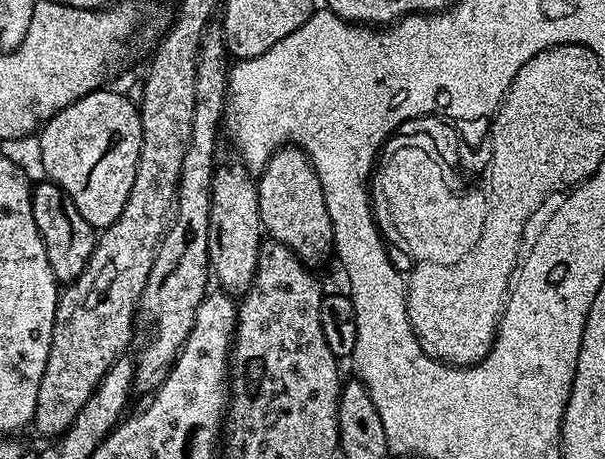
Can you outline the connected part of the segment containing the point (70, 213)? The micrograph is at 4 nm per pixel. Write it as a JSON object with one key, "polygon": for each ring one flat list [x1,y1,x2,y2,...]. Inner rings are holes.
{"polygon":[[49,181,41,182,35,182,30,193,32,217,36,217,36,229,40,229,40,237,48,253,48,265,52,265,54,278,69,281,86,268,90,254,94,251,96,231,88,221,84,221,84,217,80,217,76,205,67,195,63,195,62,188]]}

